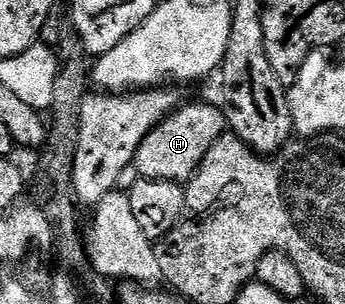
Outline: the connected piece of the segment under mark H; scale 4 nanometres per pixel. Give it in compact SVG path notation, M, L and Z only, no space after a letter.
M186 105L175 108L169 117L160 124L140 143L134 156L134 164L138 176L152 181L189 182L198 172L204 155L208 155L217 141L227 132L226 115L221 108L214 105Z

